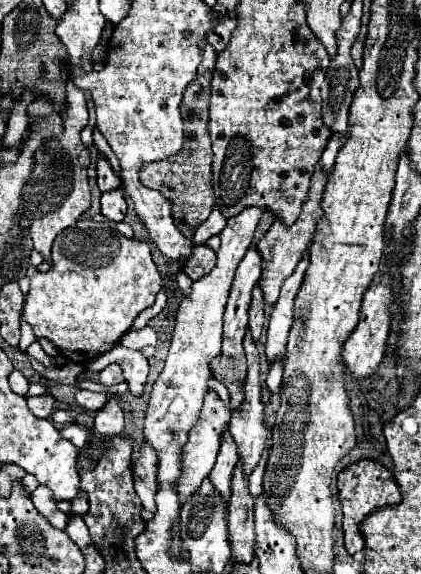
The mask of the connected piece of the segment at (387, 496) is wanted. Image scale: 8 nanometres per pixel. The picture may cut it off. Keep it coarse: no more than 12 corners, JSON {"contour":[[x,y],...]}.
{"contour":[[377,461],[339,473],[345,549],[363,551],[359,523],[401,503],[401,491]]}

